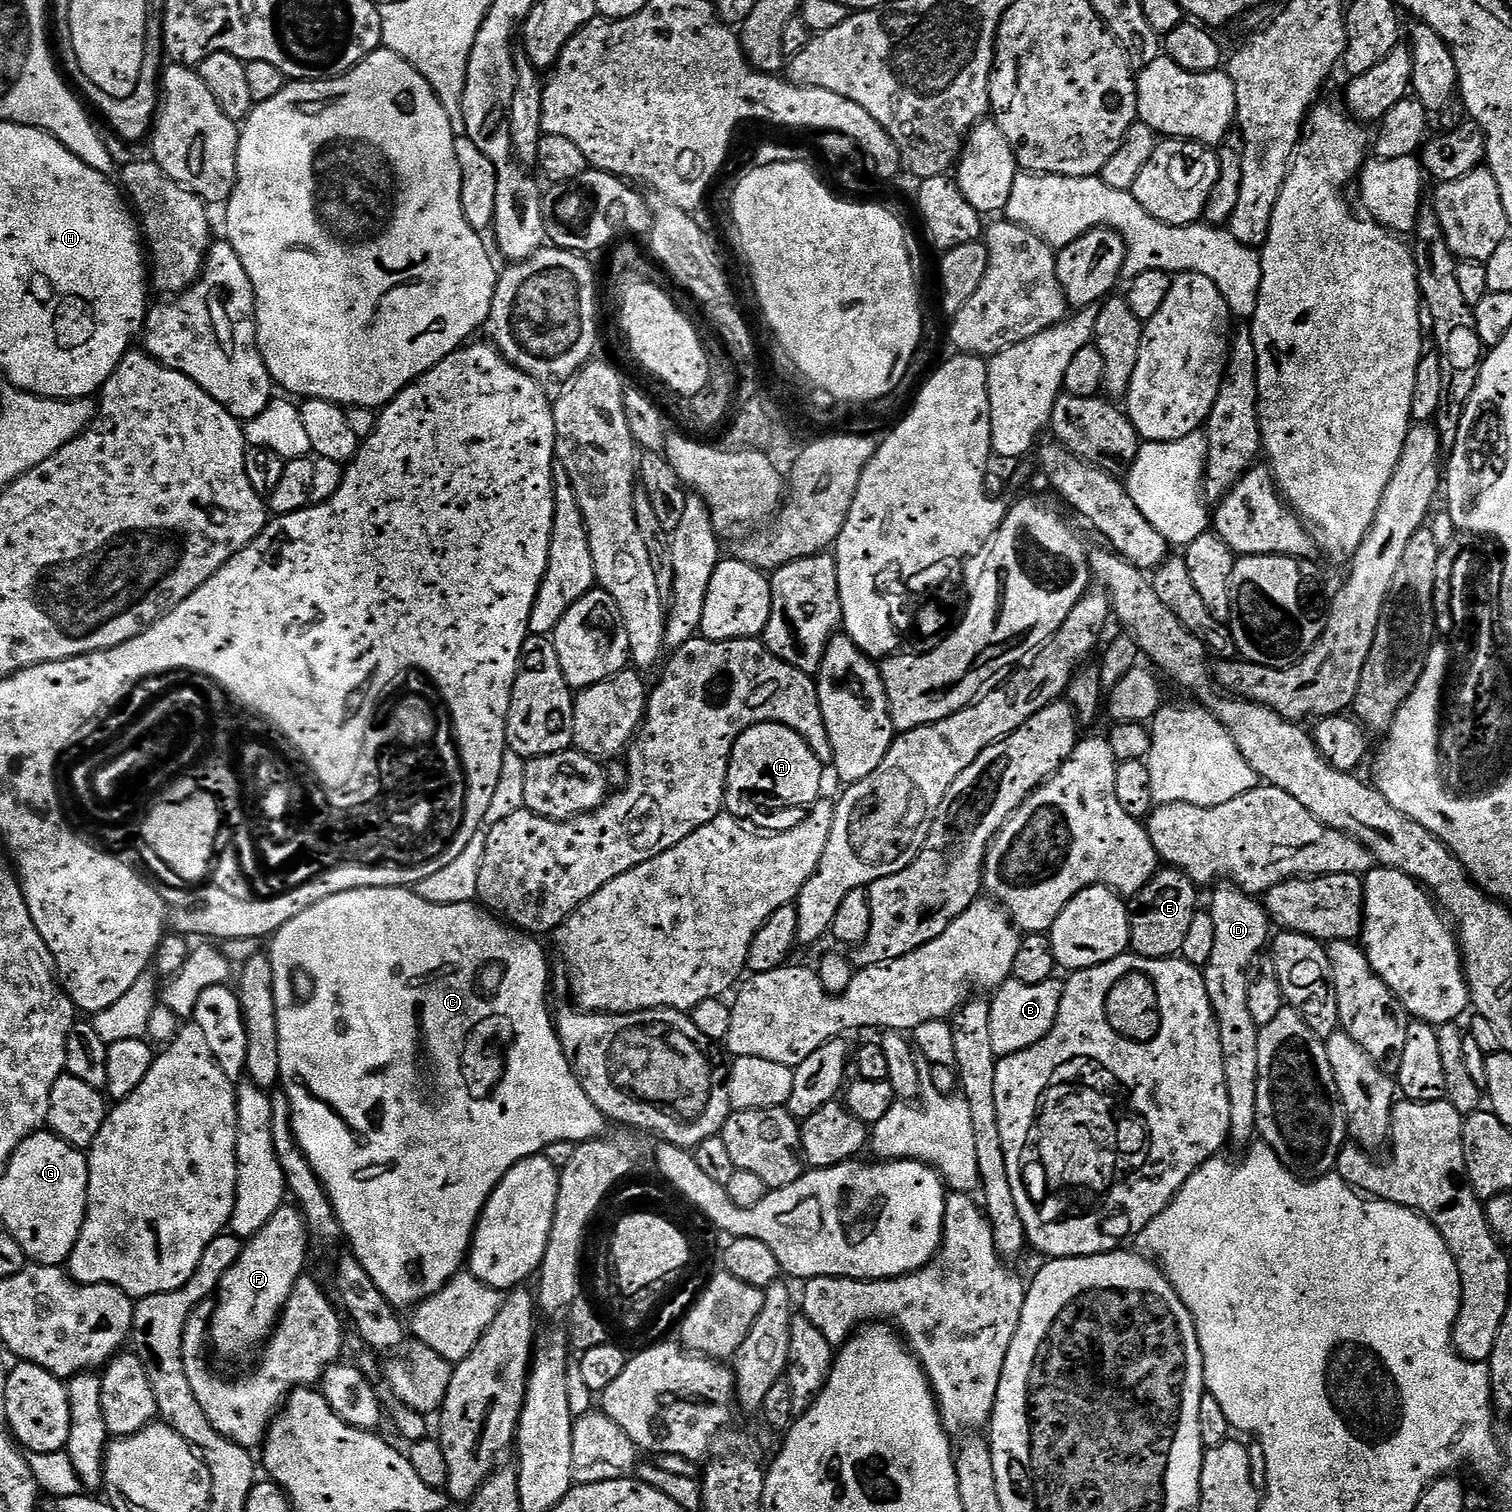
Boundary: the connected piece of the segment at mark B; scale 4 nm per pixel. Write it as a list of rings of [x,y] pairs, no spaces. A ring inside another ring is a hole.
[[[1010,978],[1001,988],[995,989],[990,996],[990,1046],[994,1046],[994,1054],[997,1058],[1018,1054],[1022,1050],[1042,1042],[1042,1038],[1046,1038],[1046,1034],[1050,1034],[1050,1030],[1058,1018],[1058,1006],[1062,1002],[1063,993],[1063,983],[1056,978],[1037,984],[1027,984]]]

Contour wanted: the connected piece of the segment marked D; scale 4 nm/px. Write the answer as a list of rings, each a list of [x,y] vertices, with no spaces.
[[[1220,886],[1216,890],[1217,892],[1212,896],[1212,905],[1210,905],[1210,911],[1214,918],[1214,954],[1210,954],[1210,962],[1203,965],[1202,971],[1206,982],[1206,994],[1210,996],[1210,1006],[1216,1015],[1218,1038],[1222,1046],[1226,1090],[1230,1098],[1228,1138],[1233,1145],[1236,1143],[1248,1146],[1253,1143],[1254,1137],[1257,1135],[1256,1107],[1258,1106],[1258,1038],[1260,1037],[1260,1028],[1254,1022],[1254,1018],[1250,1018],[1250,1006],[1246,1003],[1246,990],[1250,979],[1250,969],[1260,954],[1256,952],[1262,951],[1263,948],[1265,951],[1266,945],[1269,943],[1270,921],[1268,913],[1264,911],[1263,903],[1257,897],[1249,896],[1247,892],[1243,892],[1235,886]]]

